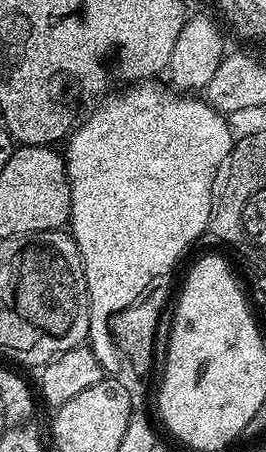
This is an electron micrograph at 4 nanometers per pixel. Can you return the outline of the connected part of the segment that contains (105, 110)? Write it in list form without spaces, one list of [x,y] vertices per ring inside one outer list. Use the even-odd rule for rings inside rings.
[[[139,81],[133,85],[123,86],[115,95],[107,94],[101,100],[102,104],[83,118],[75,126],[65,140],[64,158],[66,161],[66,176],[70,182],[70,222],[68,224],[69,234],[73,235],[74,243],[78,247],[78,252],[84,265],[84,281],[88,285],[88,297],[90,298],[90,333],[88,345],[96,353],[100,361],[103,372],[114,373],[118,366],[123,366],[124,360],[119,354],[119,349],[114,335],[110,332],[110,320],[116,313],[120,313],[128,305],[132,305],[137,299],[142,298],[155,286],[154,283],[161,275],[166,275],[178,263],[178,258],[201,237],[206,235],[210,225],[212,201],[212,185],[219,182],[220,172],[223,170],[228,153],[232,149],[236,138],[235,132],[230,132],[230,127],[226,124],[227,116],[215,109],[205,98],[195,97],[190,93],[183,93],[178,89],[171,89],[162,81]]]

